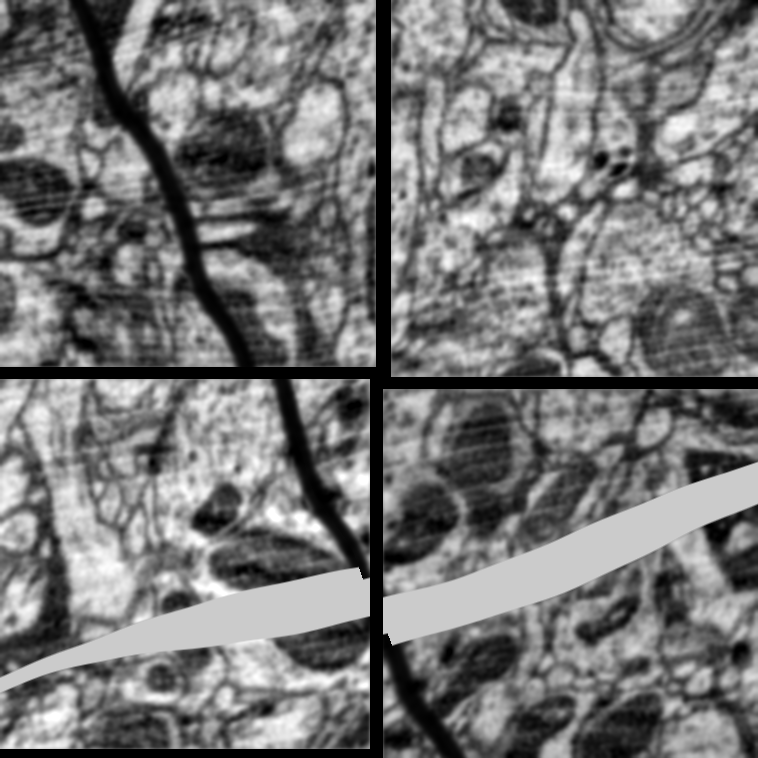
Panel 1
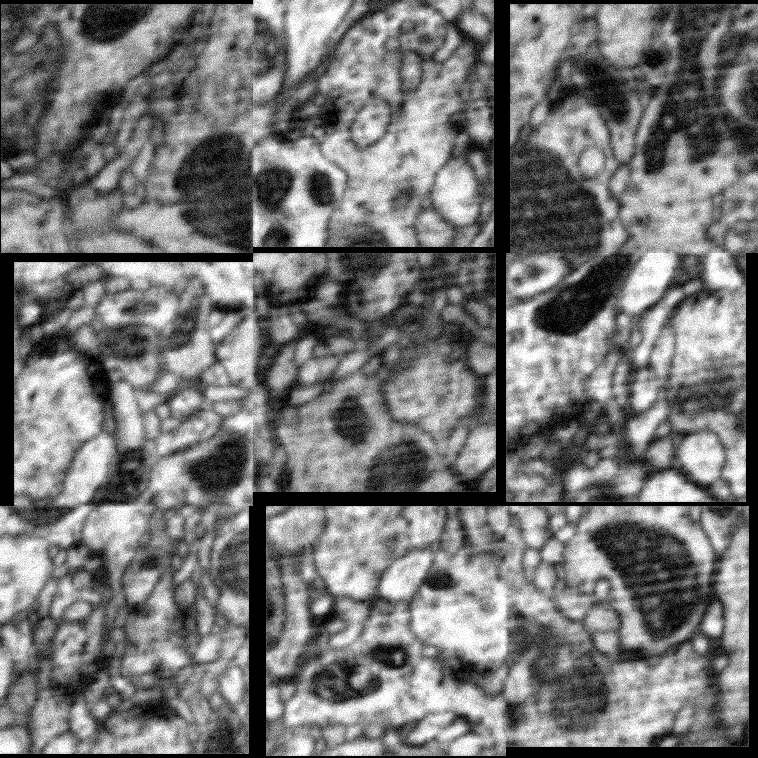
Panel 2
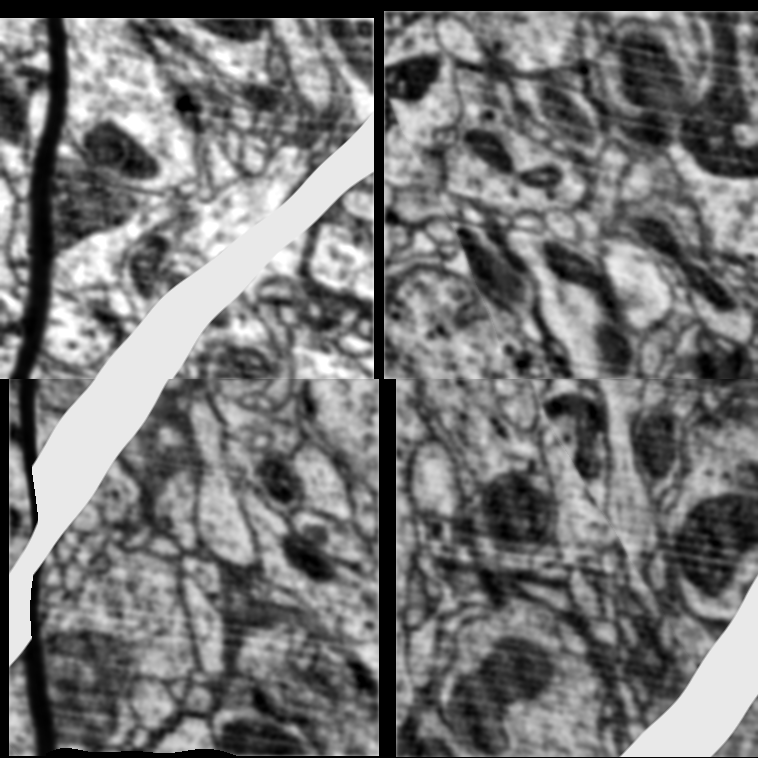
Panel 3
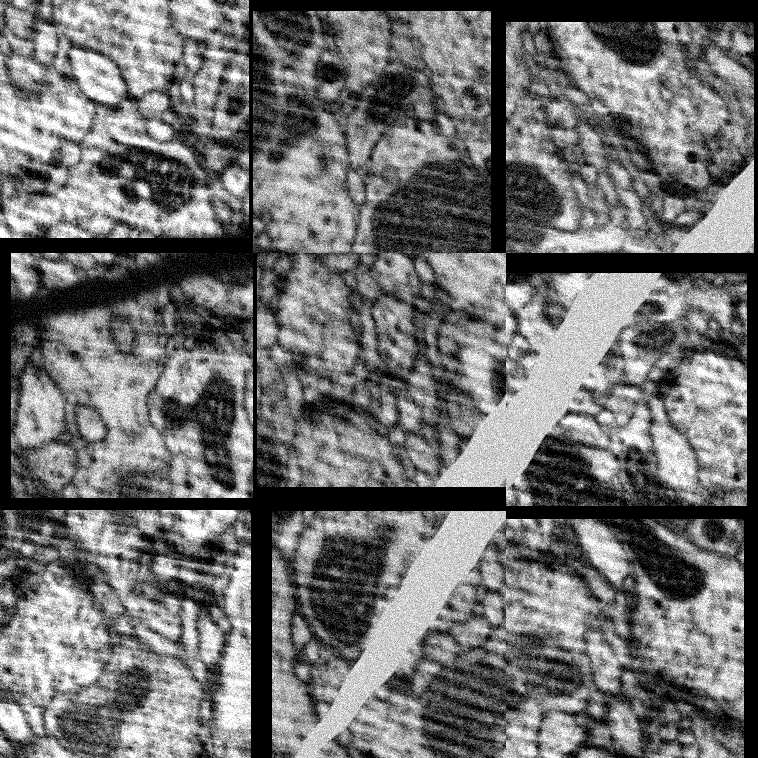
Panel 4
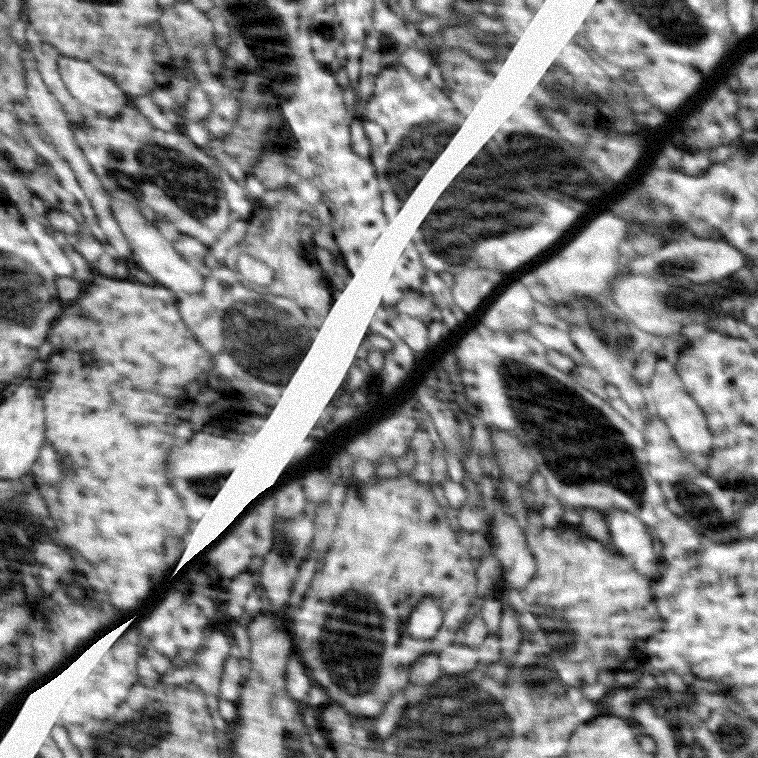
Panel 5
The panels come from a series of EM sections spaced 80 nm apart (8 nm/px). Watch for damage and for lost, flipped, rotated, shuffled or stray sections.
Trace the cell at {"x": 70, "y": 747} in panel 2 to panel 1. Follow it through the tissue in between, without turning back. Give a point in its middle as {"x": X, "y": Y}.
{"x": 696, "y": 172}

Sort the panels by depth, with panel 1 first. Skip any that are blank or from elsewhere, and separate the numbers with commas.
1, 3, 2, 4, 5

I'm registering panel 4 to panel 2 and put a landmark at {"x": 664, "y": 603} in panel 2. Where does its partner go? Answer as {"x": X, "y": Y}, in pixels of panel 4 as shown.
{"x": 344, "y": 604}

